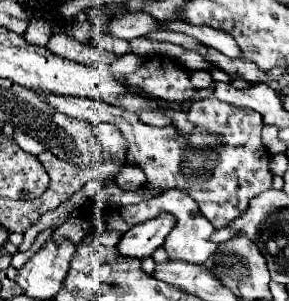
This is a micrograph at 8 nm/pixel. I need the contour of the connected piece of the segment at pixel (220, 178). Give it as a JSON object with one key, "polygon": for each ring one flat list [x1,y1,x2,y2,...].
{"polygon":[[37,91,37,95,41,95,49,105,69,117,83,119,93,125,103,121,115,125,127,141,123,167,139,167,147,175,149,189,187,191,215,229,223,229,231,221,241,217,247,211,249,201,265,191,265,187,271,187,273,175,269,171,269,153,261,143,263,115,253,109,241,109,215,97,193,101,187,115,195,125,195,131,191,137,181,137,177,135,177,129,171,129,171,125,149,127,141,123,135,113,123,111,97,99,65,97,53,93,45,95,41,91]]}

